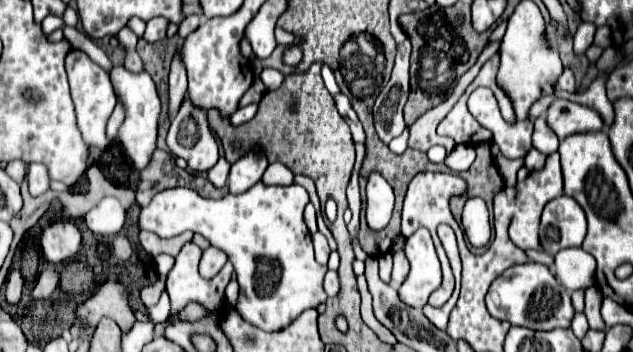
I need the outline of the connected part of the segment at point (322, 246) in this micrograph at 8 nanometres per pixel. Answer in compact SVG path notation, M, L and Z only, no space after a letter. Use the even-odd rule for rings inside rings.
M319 231L313 233L313 247L315 247L315 259L317 259L317 262L321 263L321 265L327 265L331 249L329 249L327 239Z

